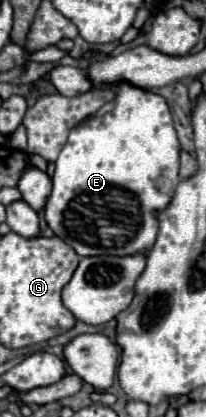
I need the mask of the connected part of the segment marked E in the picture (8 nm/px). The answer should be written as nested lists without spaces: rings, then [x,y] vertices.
[[[118,88],[118,96],[70,130],[68,142],[54,162],[52,194],[44,208],[52,232],[70,244],[78,256],[134,256],[148,254],[158,232],[158,214],[170,204],[180,182],[180,144],[172,124],[170,108],[162,96],[138,92],[138,88]]]

